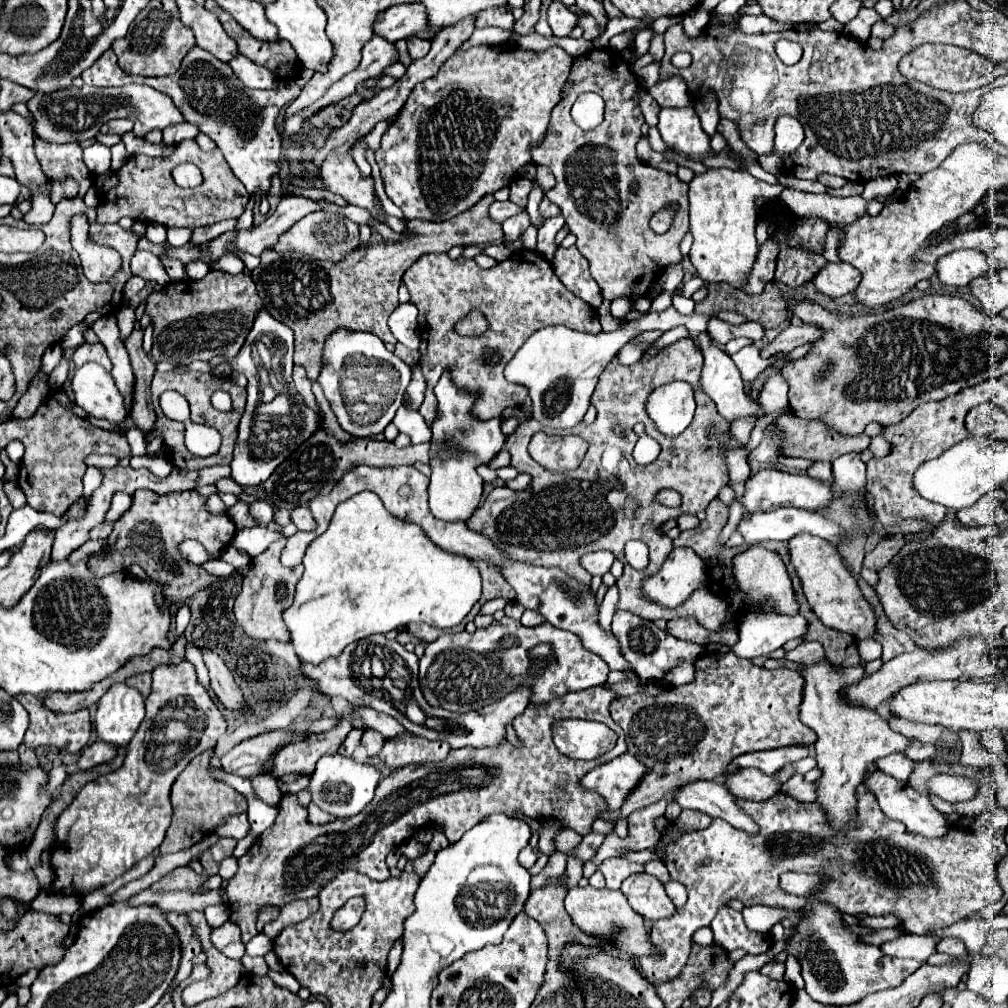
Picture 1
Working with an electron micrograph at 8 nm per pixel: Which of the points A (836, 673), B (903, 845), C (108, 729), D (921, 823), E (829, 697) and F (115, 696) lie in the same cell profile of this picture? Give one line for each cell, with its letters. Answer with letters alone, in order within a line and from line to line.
A E
B
C F
D

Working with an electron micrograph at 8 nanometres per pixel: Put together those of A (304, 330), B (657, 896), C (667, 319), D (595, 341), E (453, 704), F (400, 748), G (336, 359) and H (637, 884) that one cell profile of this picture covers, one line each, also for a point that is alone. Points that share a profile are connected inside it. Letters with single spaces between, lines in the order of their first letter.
A
B H
C D
E
F
G

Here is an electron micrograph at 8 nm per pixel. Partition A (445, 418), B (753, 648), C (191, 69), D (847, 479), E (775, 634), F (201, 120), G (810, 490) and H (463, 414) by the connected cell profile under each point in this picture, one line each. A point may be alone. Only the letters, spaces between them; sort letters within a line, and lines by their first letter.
A H
B E
C F
D
G

